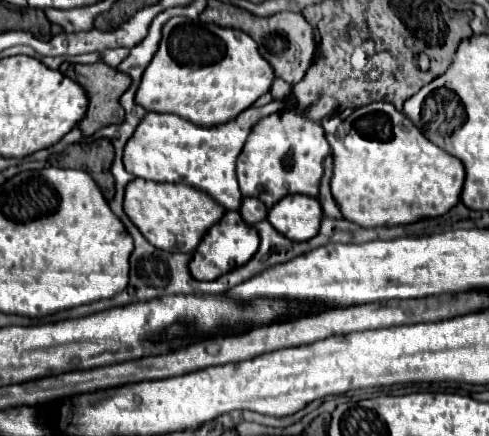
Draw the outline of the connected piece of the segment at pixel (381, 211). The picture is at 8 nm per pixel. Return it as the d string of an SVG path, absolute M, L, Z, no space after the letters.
M375 101L363 105L353 109L347 119L333 115L323 121L323 129L333 155L331 193L347 221L353 221L361 227L391 227L413 223L423 217L445 215L459 201L459 193L465 181L463 163L447 151L439 149L435 143L427 141L415 123L403 111L397 111L391 103Z

